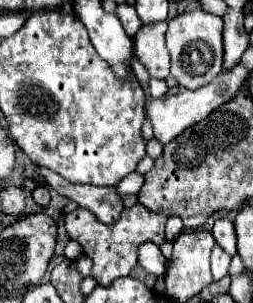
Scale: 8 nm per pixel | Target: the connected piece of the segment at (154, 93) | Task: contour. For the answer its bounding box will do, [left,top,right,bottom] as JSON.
[149,78,169,98]

